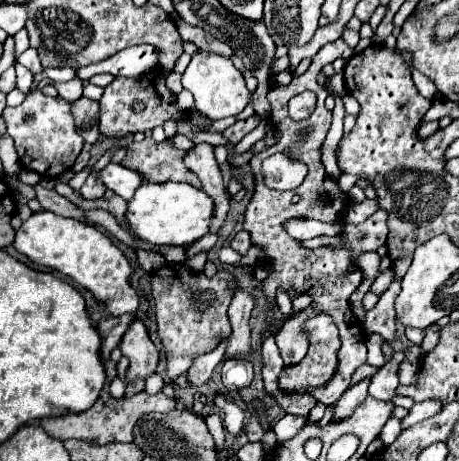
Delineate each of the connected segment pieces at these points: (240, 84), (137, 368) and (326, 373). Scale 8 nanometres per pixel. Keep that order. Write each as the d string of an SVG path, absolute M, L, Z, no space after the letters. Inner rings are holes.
M198 51L192 55L192 61L186 73L182 75L182 85L194 95L196 109L212 121L238 115L240 111L244 111L244 107L252 99L252 93L248 91L242 73L232 65L232 61L214 53L206 53L206 51Z
M134 319L128 333L120 341L120 351L130 359L126 379L134 381L138 377L146 379L156 371L158 365L158 349L148 337L148 331L140 319Z
M318 313L316 317L304 321L302 329L308 333L308 353L306 353L306 357L298 365L288 367L288 369L282 371L280 387L286 389L286 391L306 391L308 385L324 385L336 373L340 339L338 339L338 329L336 329L332 317L326 315L326 313Z

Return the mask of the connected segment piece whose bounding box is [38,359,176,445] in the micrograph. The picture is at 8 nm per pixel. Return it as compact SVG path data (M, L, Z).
M110 359L104 361L104 371L106 371L106 385L104 385L104 389L102 389L98 401L96 401L90 409L86 409L86 411L82 411L82 413L68 413L68 415L58 415L58 417L44 417L44 419L38 421L40 427L42 427L50 437L60 439L60 441L64 441L64 439L86 439L86 441L96 441L96 443L100 443L100 445L104 445L104 443L114 443L114 441L132 443L132 441L134 441L132 429L134 429L136 421L138 421L142 415L152 412L168 413L168 411L176 405L176 401L174 401L172 397L166 397L164 393L148 395L146 391L142 391L142 393L138 393L138 395L134 395L134 397L130 397L130 399L126 399L126 397L114 399L114 397L110 395L110 391L108 391L108 385L110 385L110 381L118 375L118 373L116 373L116 363L110 361Z

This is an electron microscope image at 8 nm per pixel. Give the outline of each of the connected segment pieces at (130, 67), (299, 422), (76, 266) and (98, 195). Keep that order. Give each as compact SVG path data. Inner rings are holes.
M138 45L138 47L128 47L114 57L88 65L82 69L76 69L76 77L86 81L96 73L112 73L112 75L122 75L122 77L138 77L146 71L152 71L156 67L156 57L158 51L152 45Z
M284 415L276 425L274 425L274 433L278 437L278 443L294 437L298 433L298 429L302 429L306 423L304 417L294 417L294 415Z
M38 211L22 223L12 245L32 263L68 275L80 287L90 291L96 301L104 303L105 310L112 316L135 314L138 310L140 298L130 283L129 261L96 227L84 225L76 219L58 217L50 211Z
M92 173L88 179L86 179L86 183L82 185L82 189L80 189L80 195L84 197L84 199L102 199L104 197L104 191L106 191L106 187L102 185L102 181L98 179L98 173Z

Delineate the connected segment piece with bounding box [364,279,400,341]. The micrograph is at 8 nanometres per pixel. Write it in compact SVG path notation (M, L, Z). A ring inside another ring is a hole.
M400 279L392 281L390 289L380 297L376 307L366 311L366 315L364 315L366 333L378 333L384 337L384 341L392 341L396 337L394 301L396 301L398 293L400 293Z

